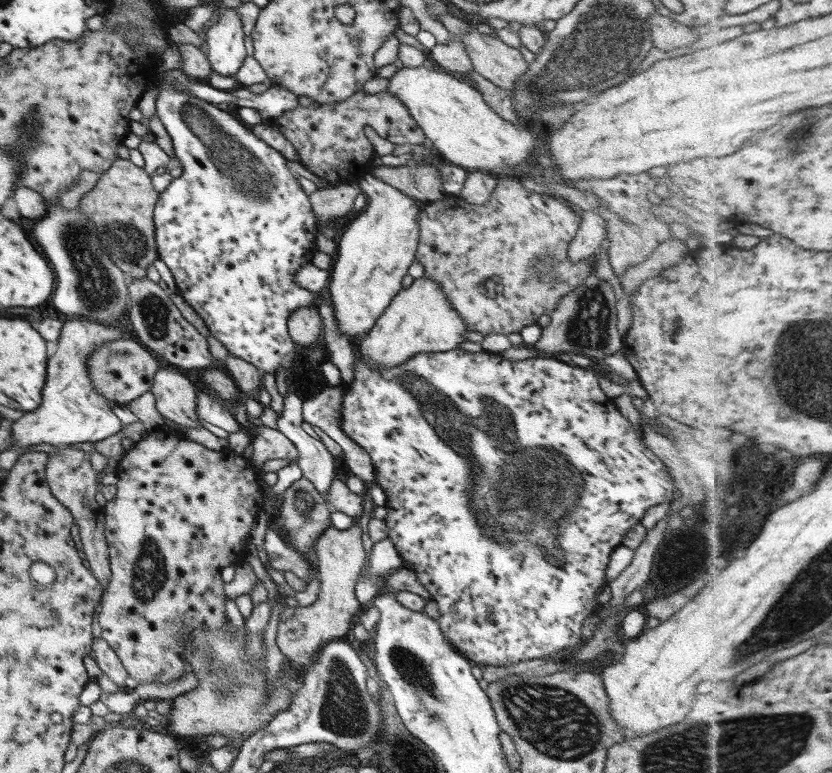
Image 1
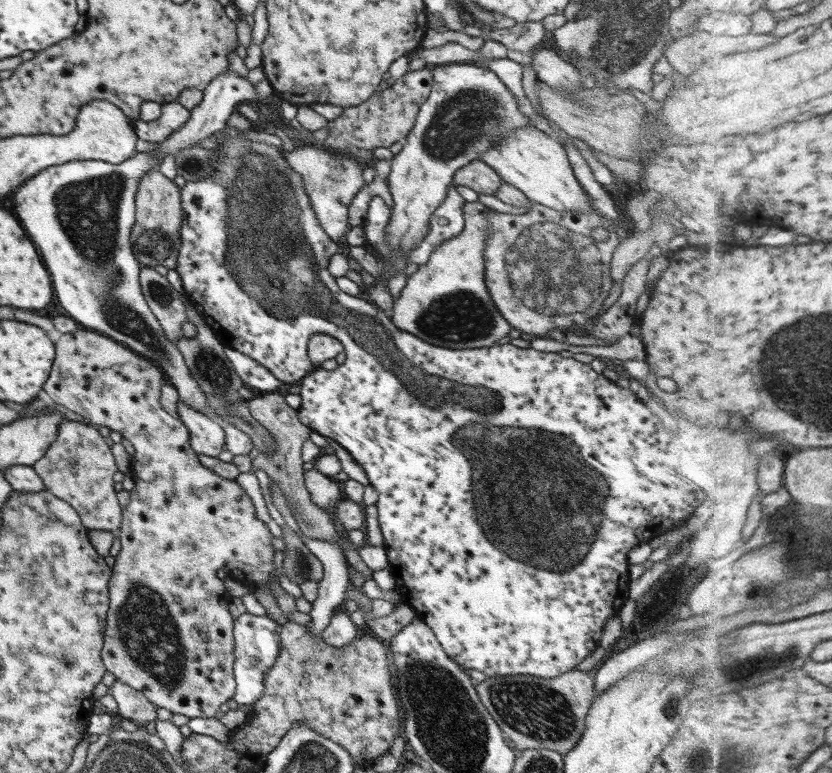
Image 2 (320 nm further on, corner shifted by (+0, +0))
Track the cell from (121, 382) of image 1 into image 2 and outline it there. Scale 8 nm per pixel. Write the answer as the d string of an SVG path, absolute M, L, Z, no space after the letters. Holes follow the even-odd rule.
M78 330L74 334L64 334L56 342L56 360L50 372L50 378L46 382L46 392L56 404L66 406L68 410L80 414L93 426L106 426L114 432L119 432L132 446L134 446L134 456L131 462L131 473L135 480L135 487L130 492L130 503L122 508L122 523L120 524L119 535L121 550L116 556L112 576L109 580L108 594L109 609L107 612L107 622L104 632L101 659L108 672L112 672L120 682L135 688L140 693L160 708L166 708L173 714L184 714L188 718L212 718L218 715L219 708L225 702L232 699L236 692L236 681L233 673L233 662L235 659L235 642L233 637L233 619L228 611L229 596L224 587L224 582L216 575L218 570L226 570L230 576L240 583L256 586L269 586L270 575L277 573L274 562L276 552L272 548L272 532L268 526L258 520L256 510L250 496L246 494L240 484L228 478L218 476L213 470L202 466L197 452L191 447L189 441L189 430L178 418L170 416L160 402L162 385L167 383L163 372L154 366L148 359L142 357L129 347L122 345L118 341L102 335L94 334L90 330Z

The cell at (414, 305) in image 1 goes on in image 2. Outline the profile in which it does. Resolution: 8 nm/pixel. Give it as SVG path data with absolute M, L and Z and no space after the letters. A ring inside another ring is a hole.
M479 200L465 201L462 232L436 247L429 261L407 278L399 297L394 298L390 317L400 330L434 346L452 350L490 347L508 340L510 323L499 313L484 284L483 252L487 245L491 211Z

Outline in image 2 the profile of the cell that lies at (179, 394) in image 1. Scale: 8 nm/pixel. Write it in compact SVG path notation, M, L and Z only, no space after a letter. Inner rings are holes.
M180 400L178 410L179 419L189 430L189 441L194 452L216 458L226 449L225 430L217 422Z

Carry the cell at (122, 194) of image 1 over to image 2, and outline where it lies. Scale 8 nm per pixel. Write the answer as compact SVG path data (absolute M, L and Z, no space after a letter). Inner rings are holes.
M159 169L149 170L141 179L135 196L135 223L131 230L131 247L142 266L165 266L174 270L181 247L181 224L185 219L182 210L181 188Z

